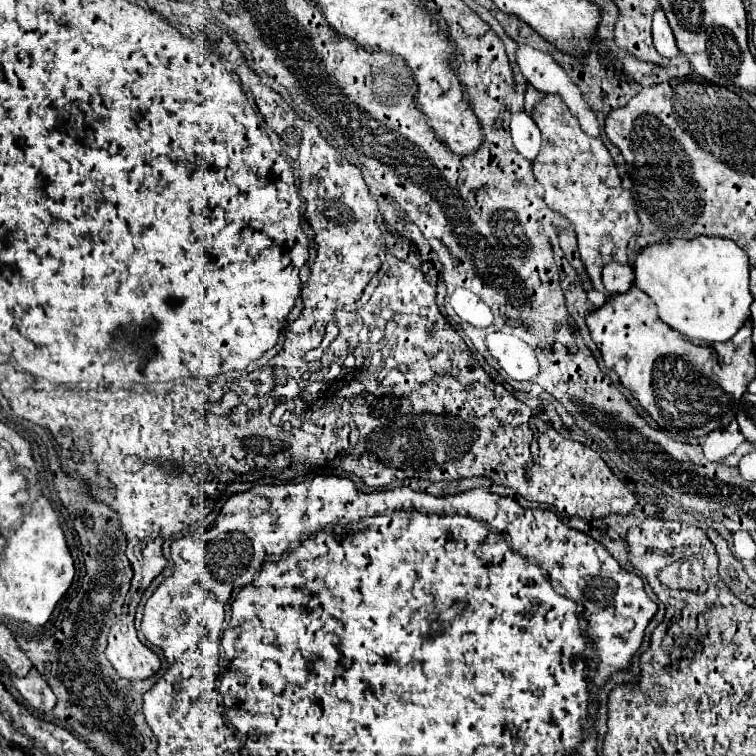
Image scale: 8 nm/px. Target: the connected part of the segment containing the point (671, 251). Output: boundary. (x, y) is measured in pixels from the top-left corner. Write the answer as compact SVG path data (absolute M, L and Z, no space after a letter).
M698 236L692 240L662 240L644 246L634 260L634 286L646 292L658 306L662 322L694 342L728 342L750 316L752 294L748 290L748 256L728 238Z

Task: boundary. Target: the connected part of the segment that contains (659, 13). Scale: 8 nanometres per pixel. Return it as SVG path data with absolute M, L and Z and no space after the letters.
M656 8L656 12L654 12L652 36L654 36L654 46L656 46L656 50L658 50L660 56L664 56L664 58L678 56L674 34L672 34L672 30L668 26L668 20L666 20L662 8Z

